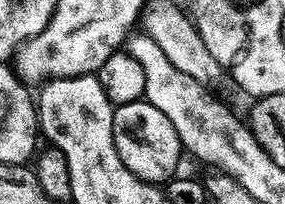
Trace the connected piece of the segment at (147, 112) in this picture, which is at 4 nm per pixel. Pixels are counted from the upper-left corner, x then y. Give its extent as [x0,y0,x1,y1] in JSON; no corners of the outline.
[112,101,182,185]

